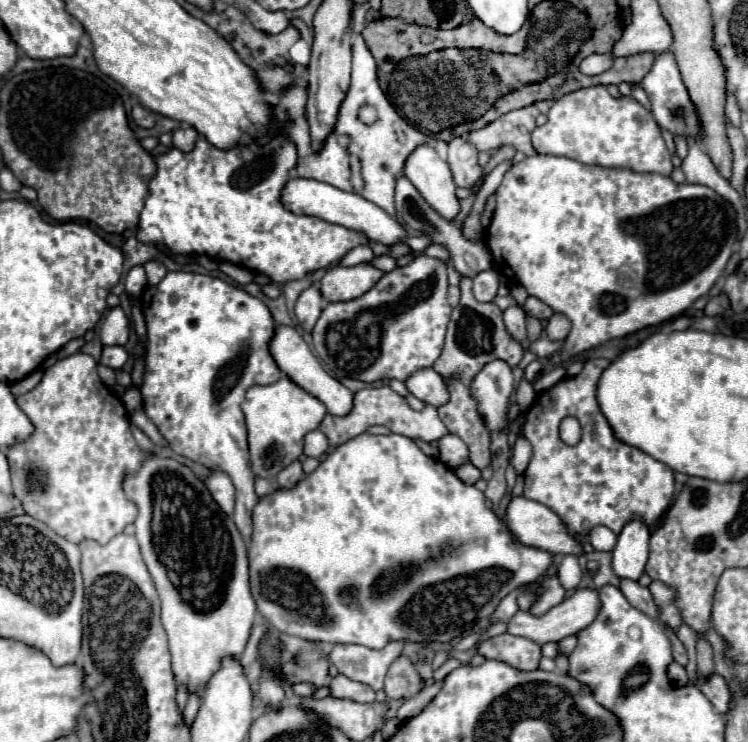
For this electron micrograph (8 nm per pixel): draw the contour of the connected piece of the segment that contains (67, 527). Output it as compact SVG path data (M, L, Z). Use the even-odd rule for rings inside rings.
M75 353L57 361L45 371L43 381L35 389L17 397L17 405L35 425L35 433L27 441L7 451L13 491L25 513L43 521L49 529L71 543L83 539L107 543L111 537L119 535L125 525L133 523L135 505L127 501L121 483L123 473L135 473L135 469L139 469L139 457L143 457L143 451L129 431L129 417L121 399L101 383L95 359L85 353Z

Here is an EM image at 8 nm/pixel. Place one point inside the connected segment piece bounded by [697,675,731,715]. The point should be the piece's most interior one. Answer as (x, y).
(717, 691)

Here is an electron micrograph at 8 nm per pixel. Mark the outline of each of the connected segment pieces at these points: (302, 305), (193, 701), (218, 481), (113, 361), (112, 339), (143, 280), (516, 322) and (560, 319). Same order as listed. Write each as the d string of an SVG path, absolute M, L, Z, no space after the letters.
M311 285L309 289L305 289L305 291L299 295L299 299L297 299L297 303L295 303L295 315L297 315L297 319L299 319L299 325L301 325L307 333L311 333L315 321L319 319L321 309L323 309L323 295L321 295L321 291L319 291L315 285Z
M191 693L191 695L189 695L189 699L187 699L185 713L183 713L183 717L185 717L187 725L191 725L191 723L193 723L195 715L197 715L197 709L199 709L199 703L201 703L201 699L199 699L199 693Z
M213 471L207 479L205 479L207 487L211 489L211 495L215 497L215 501L219 503L219 507L223 509L223 513L233 515L233 507L235 507L235 487L231 483L231 479L225 473Z
M103 347L101 363L105 363L111 369L121 369L125 365L129 355L123 347Z
M121 307L109 309L101 325L101 343L103 345L125 345L129 339L129 321Z
M143 265L131 267L131 271L125 277L125 289L127 289L127 293L131 297L139 297L145 285L147 285L147 277L145 277L145 271L143 271Z
M519 305L509 307L503 313L503 317L505 317L505 327L507 327L509 335L515 341L519 341L523 347L527 347L529 341L527 341L527 331L525 331L525 313L523 313L523 309Z
M555 313L547 327L545 327L545 333L551 341L563 341L567 335L569 335L569 329L571 329L571 323L567 321L567 317L563 317L561 313Z

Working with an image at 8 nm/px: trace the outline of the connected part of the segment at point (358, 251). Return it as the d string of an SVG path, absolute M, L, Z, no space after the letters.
M357 245L355 249L351 249L343 259L341 265L357 265L357 263L369 263L373 261L377 255L373 253L371 245Z

